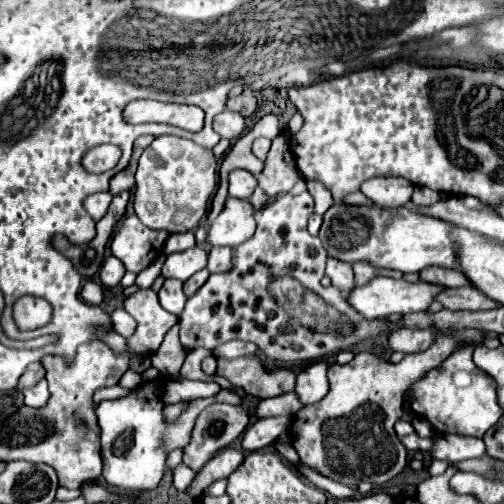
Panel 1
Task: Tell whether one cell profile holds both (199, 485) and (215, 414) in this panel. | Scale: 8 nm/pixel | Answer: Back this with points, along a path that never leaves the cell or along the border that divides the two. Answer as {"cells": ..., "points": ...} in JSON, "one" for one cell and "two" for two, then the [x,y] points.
{"cells":"two","points":[[196,473],[200,472],[200,469],[217,455],[217,452],[231,446]]}

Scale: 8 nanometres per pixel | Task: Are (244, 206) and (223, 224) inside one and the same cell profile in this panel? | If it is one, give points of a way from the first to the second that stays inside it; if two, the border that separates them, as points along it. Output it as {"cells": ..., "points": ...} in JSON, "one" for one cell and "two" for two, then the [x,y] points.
{"cells":"one","points":[[230,215]]}

